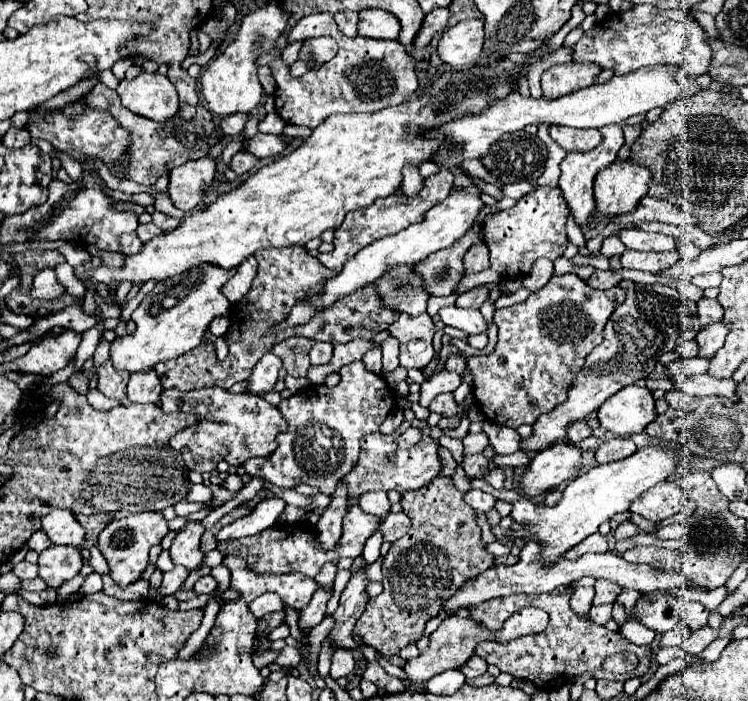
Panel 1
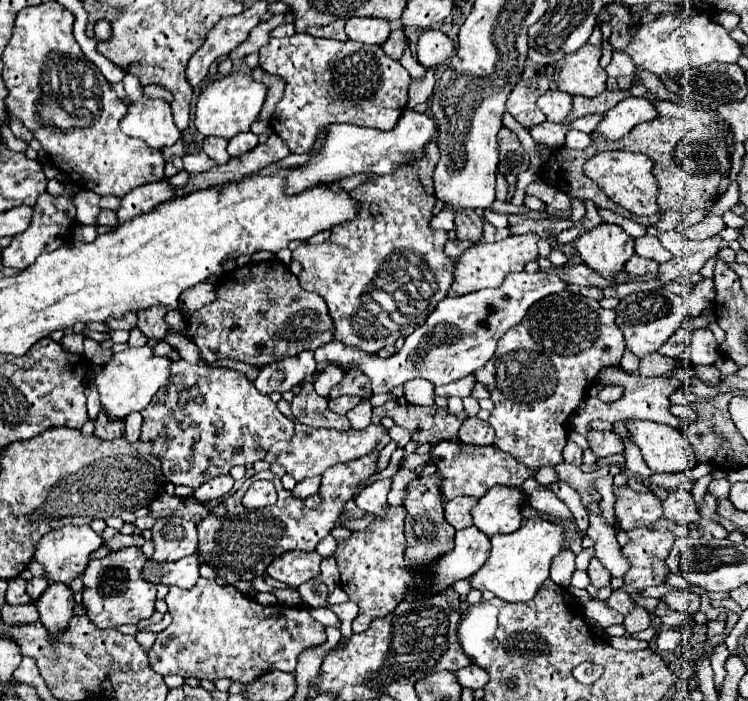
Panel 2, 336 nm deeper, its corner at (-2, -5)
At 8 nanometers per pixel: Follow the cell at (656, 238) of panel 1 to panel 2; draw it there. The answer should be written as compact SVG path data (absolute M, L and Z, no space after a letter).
M646 234L642 238L636 238L634 240L634 248L636 248L636 252L640 256L650 258L650 260L654 260L658 264L664 264L664 262L668 262L672 258L672 254L662 248L660 240L656 236L650 236L650 234Z

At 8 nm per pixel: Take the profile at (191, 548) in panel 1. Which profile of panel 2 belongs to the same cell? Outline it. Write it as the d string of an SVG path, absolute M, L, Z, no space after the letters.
M200 578L194 590L178 590L174 586L166 596L166 604L172 616L172 624L156 636L156 642L148 652L152 670L162 676L178 674L182 678L194 676L194 678L208 678L208 680L228 678L232 682L248 684L260 678L262 674L274 670L294 674L298 656L304 650L322 646L326 642L324 626L316 622L306 608L292 608L284 604L262 606L254 598L240 594L234 586L220 586L216 580Z

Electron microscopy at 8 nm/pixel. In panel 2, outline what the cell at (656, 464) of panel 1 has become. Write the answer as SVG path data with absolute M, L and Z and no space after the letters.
M528 518L512 534L494 534L490 538L490 556L484 566L470 578L470 586L484 592L490 590L504 602L528 602L534 598L540 584L548 578L550 562L564 550L564 530L542 518Z

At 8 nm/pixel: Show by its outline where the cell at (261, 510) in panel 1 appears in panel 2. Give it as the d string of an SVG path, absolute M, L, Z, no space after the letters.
M198 552L196 554L190 554L186 558L180 558L176 562L168 562L166 568L168 568L168 574L162 576L162 584L166 586L178 586L178 588L184 588L184 590L190 590L194 588L196 580L200 578L198 574Z

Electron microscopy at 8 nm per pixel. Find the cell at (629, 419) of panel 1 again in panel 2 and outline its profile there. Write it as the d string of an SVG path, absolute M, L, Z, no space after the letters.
M626 420L624 424L652 472L690 472L698 464L684 432L648 420Z

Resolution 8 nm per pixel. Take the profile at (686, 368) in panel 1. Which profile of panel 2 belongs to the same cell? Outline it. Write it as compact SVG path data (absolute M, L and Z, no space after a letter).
M604 386L598 392L598 400L602 402L616 402L622 396L622 386Z

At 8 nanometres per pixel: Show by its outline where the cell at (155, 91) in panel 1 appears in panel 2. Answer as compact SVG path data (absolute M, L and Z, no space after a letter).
M124 76L124 90L130 98L128 116L122 120L122 132L144 140L150 148L162 150L180 140L180 130L172 120L172 108L164 100L148 100L142 96L138 76Z

